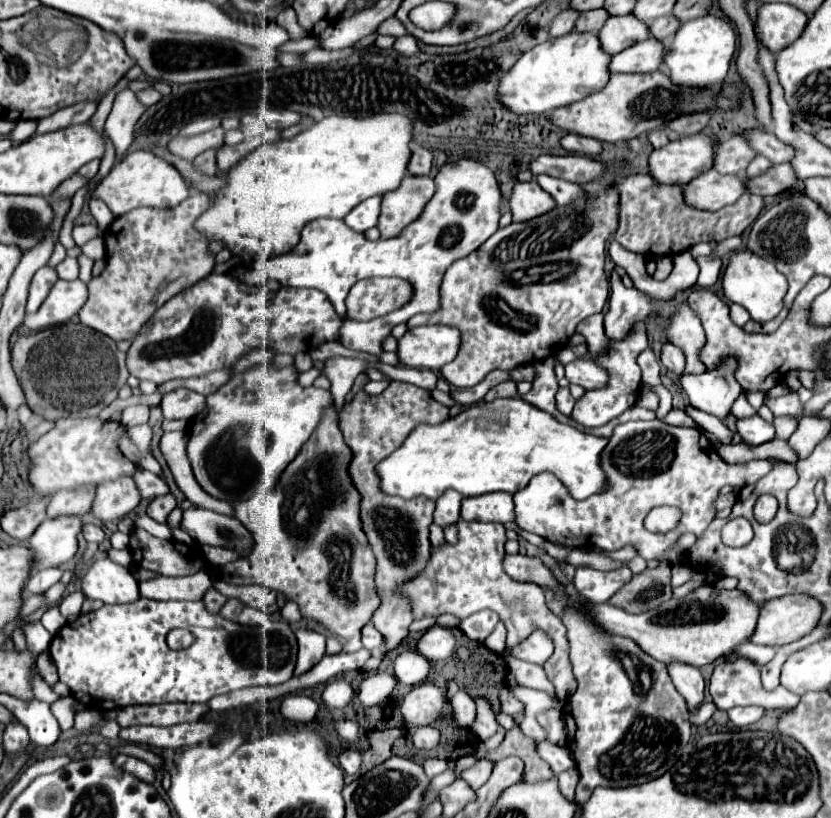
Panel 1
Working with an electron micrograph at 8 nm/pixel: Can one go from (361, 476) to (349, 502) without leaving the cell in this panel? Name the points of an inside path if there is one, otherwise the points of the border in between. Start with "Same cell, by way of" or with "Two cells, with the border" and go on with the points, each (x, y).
Two cells, with the border (337, 411), (339, 429), (352, 453), (348, 472), (355, 489), (357, 489), (361, 496), (360, 518), (362, 528), (376, 557), (376, 573), (374, 578)

